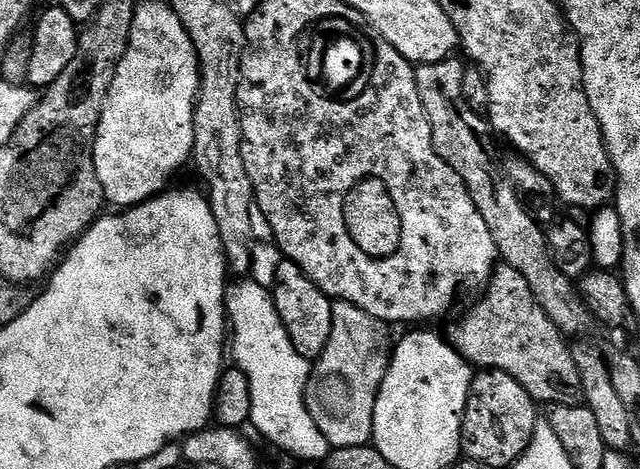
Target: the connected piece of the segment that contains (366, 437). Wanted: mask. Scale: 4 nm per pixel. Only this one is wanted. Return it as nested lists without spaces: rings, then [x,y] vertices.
[[[333,302],[330,341],[326,341],[326,349],[312,363],[312,376],[304,389],[310,417],[314,417],[314,425],[322,429],[329,448],[372,443],[374,405],[394,347],[394,338],[388,331],[391,331],[389,324],[370,317],[370,313],[358,309],[358,305]]]

